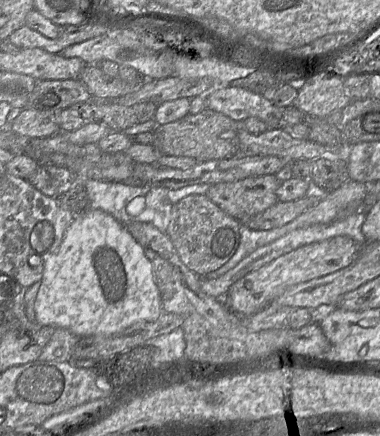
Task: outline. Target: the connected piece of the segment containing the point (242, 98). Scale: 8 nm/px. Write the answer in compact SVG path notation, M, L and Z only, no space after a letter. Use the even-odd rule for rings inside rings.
M237 86L220 88L206 98L206 107L235 121L256 117L261 119L268 129L281 128L282 107L275 106L261 93L245 88Z

